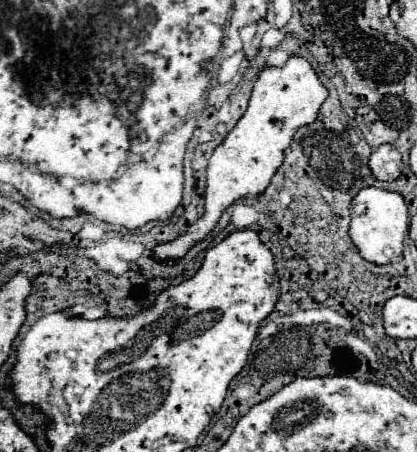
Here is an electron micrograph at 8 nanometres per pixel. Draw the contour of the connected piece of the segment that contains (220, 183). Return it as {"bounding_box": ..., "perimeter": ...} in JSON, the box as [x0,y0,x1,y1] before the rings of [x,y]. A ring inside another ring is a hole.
{"bounding_box":[151,57,327,263],"perimeter":[[[289,57],[285,67],[265,67],[259,79],[255,81],[245,115],[227,133],[221,145],[215,147],[207,163],[205,213],[197,221],[197,229],[193,233],[183,233],[169,243],[157,243],[151,249],[151,257],[157,263],[171,263],[183,259],[193,245],[203,241],[213,231],[223,211],[231,203],[265,193],[275,171],[283,163],[285,149],[291,145],[293,135],[297,133],[299,127],[311,125],[317,119],[325,99],[327,99],[325,85],[315,75],[311,63],[305,61],[303,57]]]}

